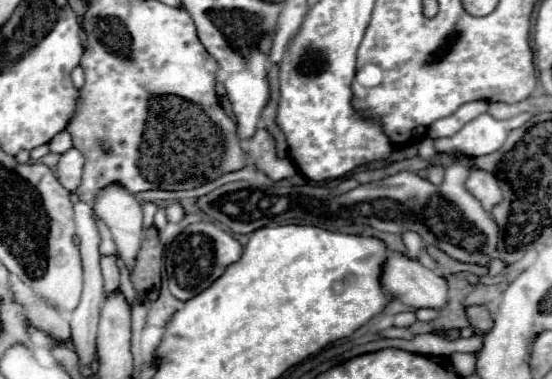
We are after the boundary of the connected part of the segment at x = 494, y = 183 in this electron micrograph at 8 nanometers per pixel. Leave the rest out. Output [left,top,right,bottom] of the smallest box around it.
[466,168,502,212]

